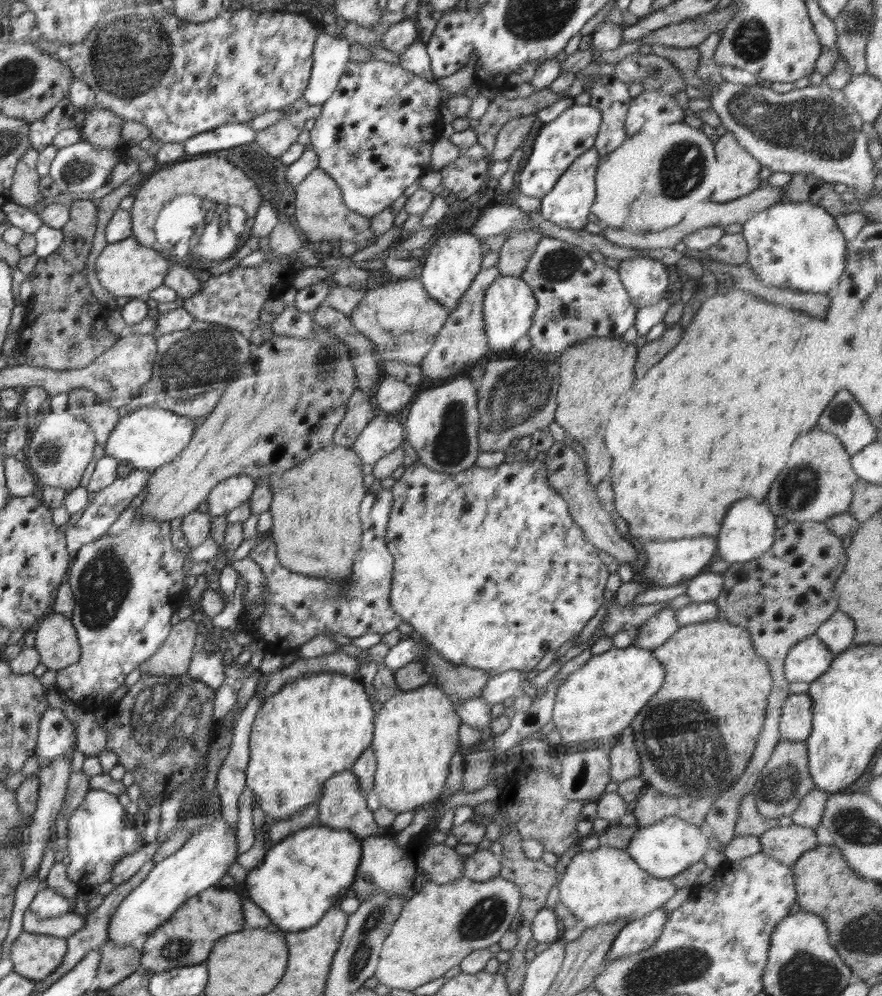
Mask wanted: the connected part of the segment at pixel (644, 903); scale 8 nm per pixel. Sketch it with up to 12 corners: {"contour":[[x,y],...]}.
{"contour":[[626,850],[578,851],[557,886],[586,928],[661,908],[678,892]]}

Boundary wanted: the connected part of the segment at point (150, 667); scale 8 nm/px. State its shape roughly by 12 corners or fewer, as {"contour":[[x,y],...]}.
{"contour":[[174,623],[141,673],[179,676],[194,655],[197,623]]}

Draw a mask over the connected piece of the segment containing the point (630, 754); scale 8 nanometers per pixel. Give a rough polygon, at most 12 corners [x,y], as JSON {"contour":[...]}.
{"contour":[[632,742],[610,747],[612,782],[641,776]]}

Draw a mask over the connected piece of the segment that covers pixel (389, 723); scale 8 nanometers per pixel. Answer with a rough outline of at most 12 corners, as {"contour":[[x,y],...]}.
{"contour":[[436,684],[375,714],[382,807],[444,797],[461,718]]}

